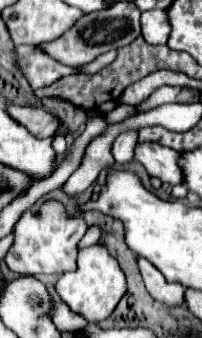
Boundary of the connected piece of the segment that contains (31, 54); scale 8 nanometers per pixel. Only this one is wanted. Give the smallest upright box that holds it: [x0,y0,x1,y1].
[17,46,79,90]

